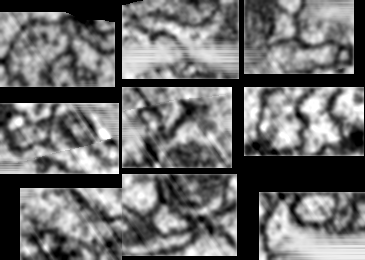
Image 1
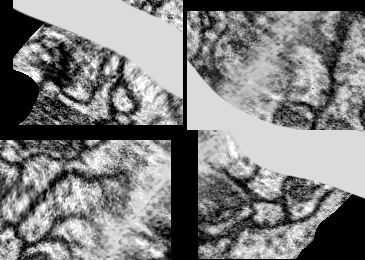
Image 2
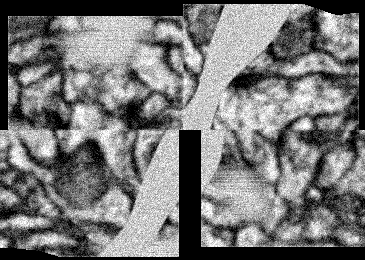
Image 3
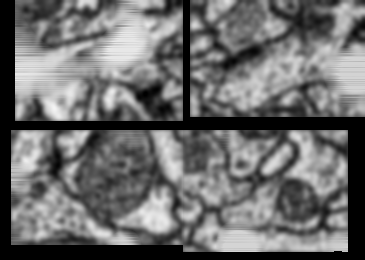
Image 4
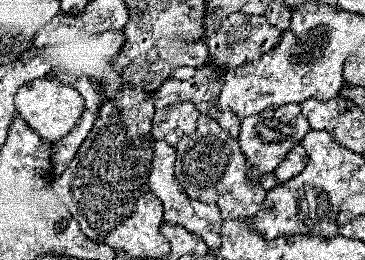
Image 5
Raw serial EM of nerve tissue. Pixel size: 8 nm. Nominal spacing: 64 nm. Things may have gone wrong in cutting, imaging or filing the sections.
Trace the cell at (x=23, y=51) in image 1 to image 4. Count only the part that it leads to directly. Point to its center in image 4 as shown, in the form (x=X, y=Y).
(x=89, y=0)

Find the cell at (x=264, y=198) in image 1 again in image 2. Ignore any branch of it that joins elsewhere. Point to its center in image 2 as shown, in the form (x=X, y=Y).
(x=140, y=248)

